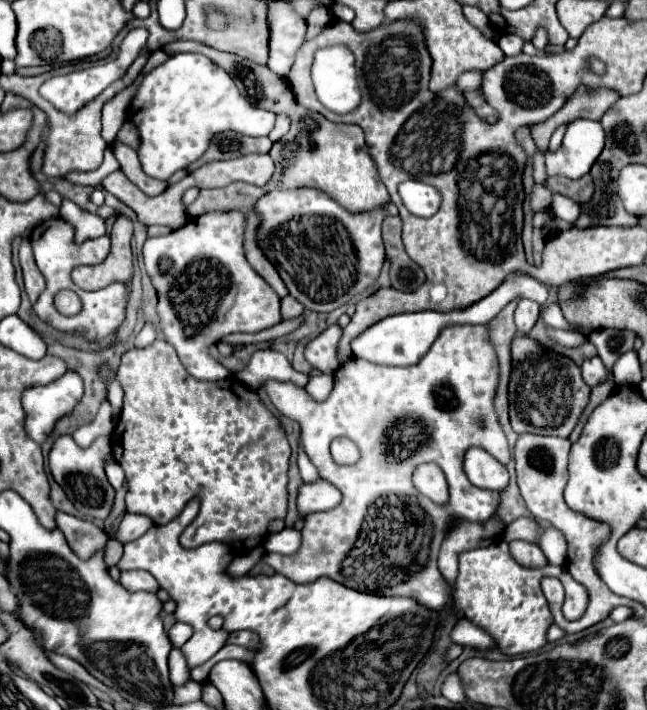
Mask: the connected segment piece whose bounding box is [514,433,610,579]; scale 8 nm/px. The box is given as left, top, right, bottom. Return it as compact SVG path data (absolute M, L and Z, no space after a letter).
M520 435L514 445L514 461L516 461L516 479L520 493L530 509L530 513L538 519L548 521L552 527L560 529L568 541L568 561L566 569L570 575L598 575L594 567L594 557L610 534L610 528L605 523L598 523L582 513L572 511L564 501L564 487L568 483L568 455L570 441L560 437L542 437L542 435Z

